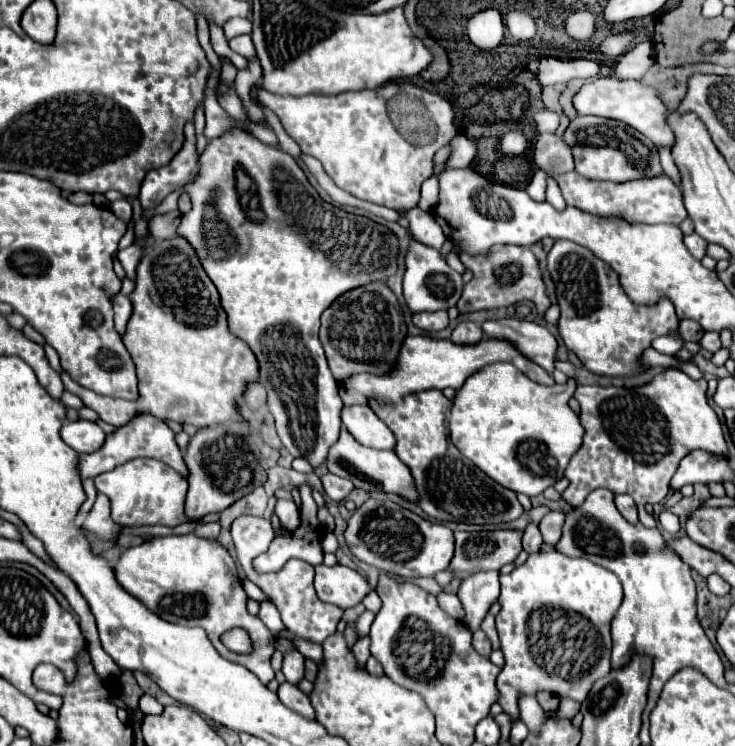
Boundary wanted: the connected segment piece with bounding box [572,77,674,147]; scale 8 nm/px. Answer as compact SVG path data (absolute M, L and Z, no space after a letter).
M600 77L600 79L594 79L594 81L582 85L580 91L574 95L572 103L574 103L574 109L578 115L600 115L600 117L624 121L626 125L648 135L656 145L672 147L674 133L666 125L668 113L652 87L644 87L638 81L616 81L610 77Z

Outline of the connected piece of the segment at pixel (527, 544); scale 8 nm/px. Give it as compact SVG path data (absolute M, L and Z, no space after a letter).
M528 525L526 531L524 531L524 537L522 537L522 547L524 551L530 555L530 553L538 553L540 551L540 545L542 545L542 537L540 537L540 531L536 525Z

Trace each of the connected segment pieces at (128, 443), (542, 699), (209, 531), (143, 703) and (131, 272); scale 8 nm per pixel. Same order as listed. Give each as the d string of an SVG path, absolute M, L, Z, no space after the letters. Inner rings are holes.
M140 415L140 417L134 417L128 425L116 429L114 435L106 437L106 443L102 445L102 449L90 453L90 455L80 455L78 457L78 475L80 479L94 479L96 475L100 473L106 473L130 459L136 459L136 457L152 457L152 459L158 459L162 463L166 463L168 467L172 467L180 477L188 479L188 467L184 463L184 457L174 441L174 433L170 431L170 427L154 417L148 417L148 415Z
M548 691L538 693L538 695L536 695L536 699L538 699L538 703L542 705L542 709L544 709L544 711L554 711L554 709L556 709L556 705L558 705L558 701L560 701L560 697L558 697L558 695L548 693Z
M220 523L200 525L200 527L196 527L196 533L198 533L198 537L204 537L204 539L216 539L220 533Z
M142 695L142 699L140 699L140 711L144 715L160 715L162 709L164 707L152 695Z
M132 243L128 249L118 251L118 259L120 259L120 263L122 263L122 267L130 279L136 277L136 267L138 267L138 261L142 255L144 255L142 243Z

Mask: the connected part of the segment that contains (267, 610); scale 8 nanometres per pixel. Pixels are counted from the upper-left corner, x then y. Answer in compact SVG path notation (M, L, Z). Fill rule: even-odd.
M260 601L258 617L262 619L262 623L264 623L276 637L284 637L284 639L294 641L294 637L288 635L288 631L284 629L284 625L282 625L282 621L280 621L280 615L278 615L278 611L274 609L274 605L272 605L270 601Z

